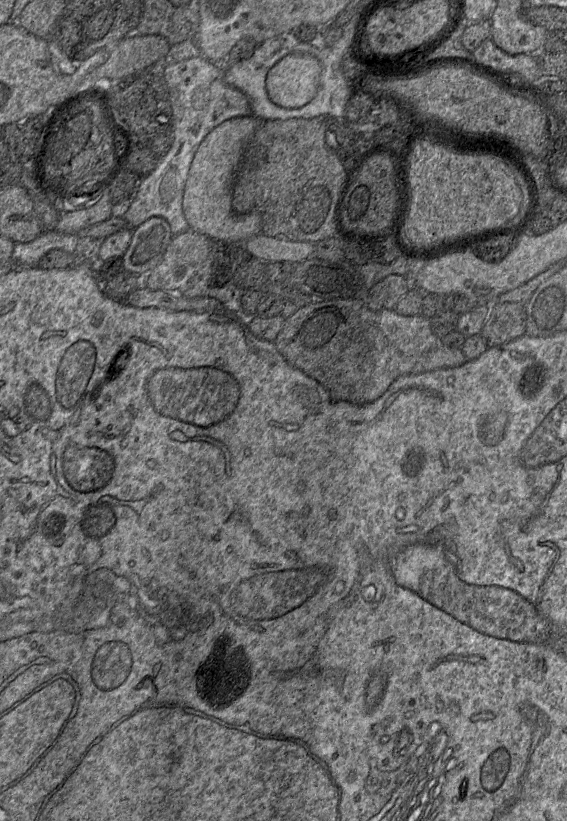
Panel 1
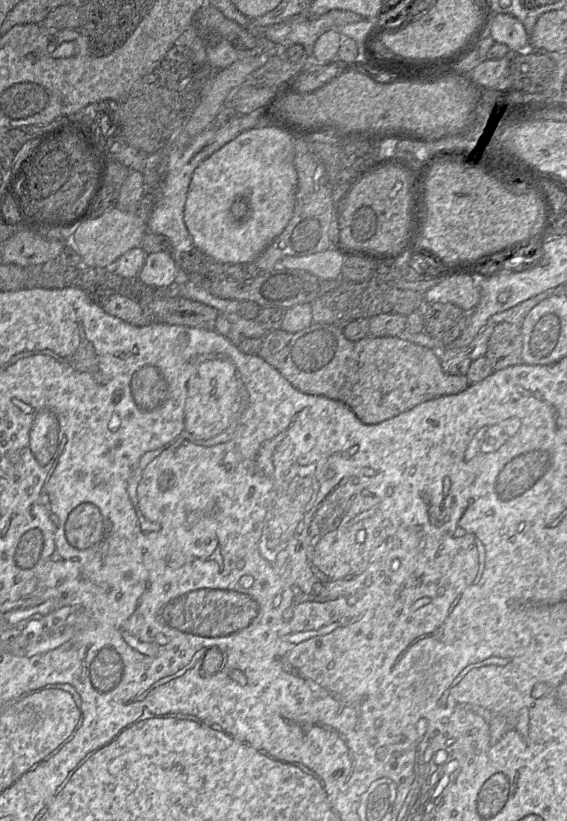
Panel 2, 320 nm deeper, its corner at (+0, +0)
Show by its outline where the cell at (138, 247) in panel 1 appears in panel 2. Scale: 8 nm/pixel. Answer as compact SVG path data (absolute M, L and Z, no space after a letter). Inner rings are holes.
M169 251L147 254L145 264L137 279L148 287L173 287L177 265Z

